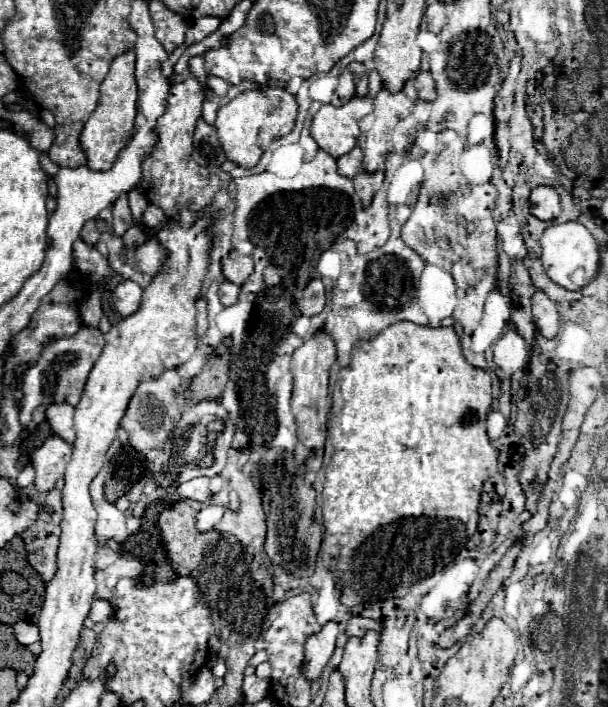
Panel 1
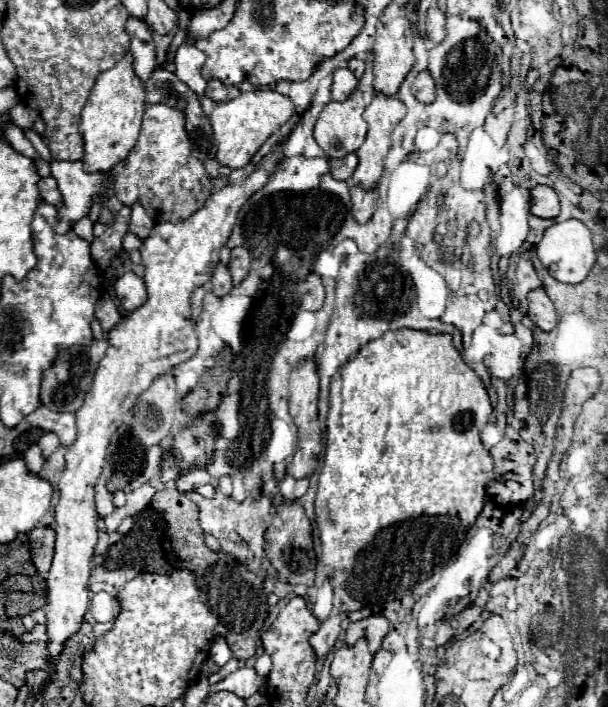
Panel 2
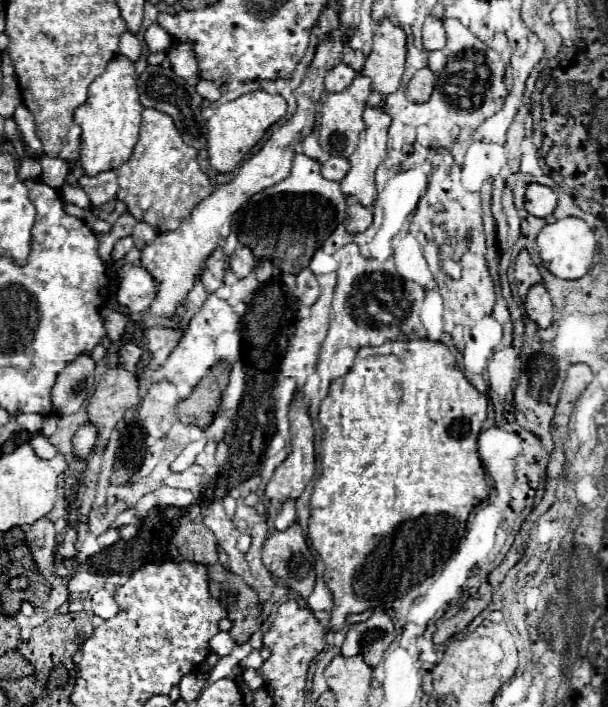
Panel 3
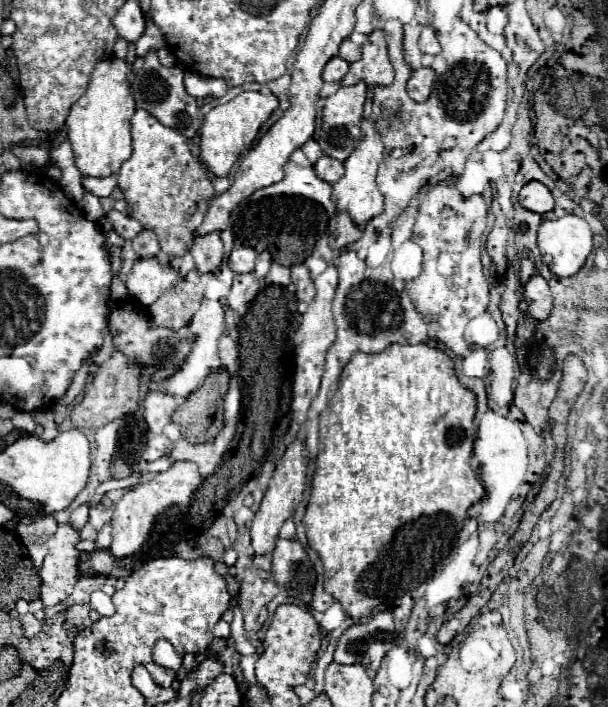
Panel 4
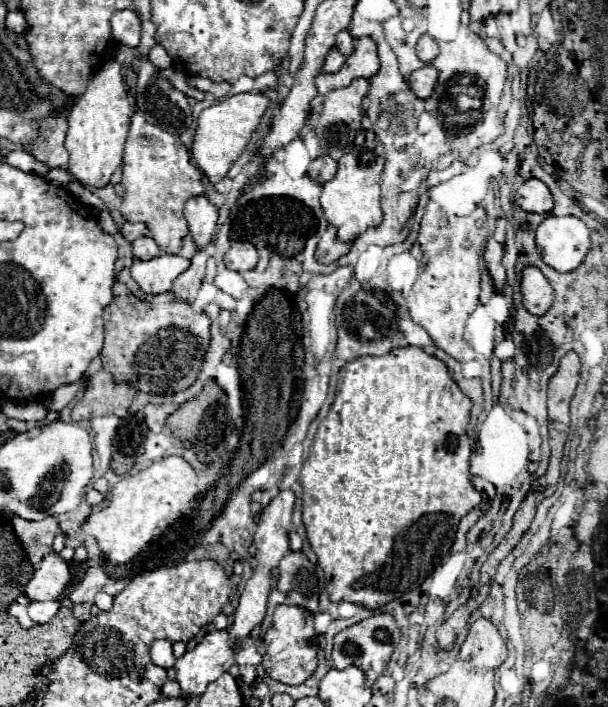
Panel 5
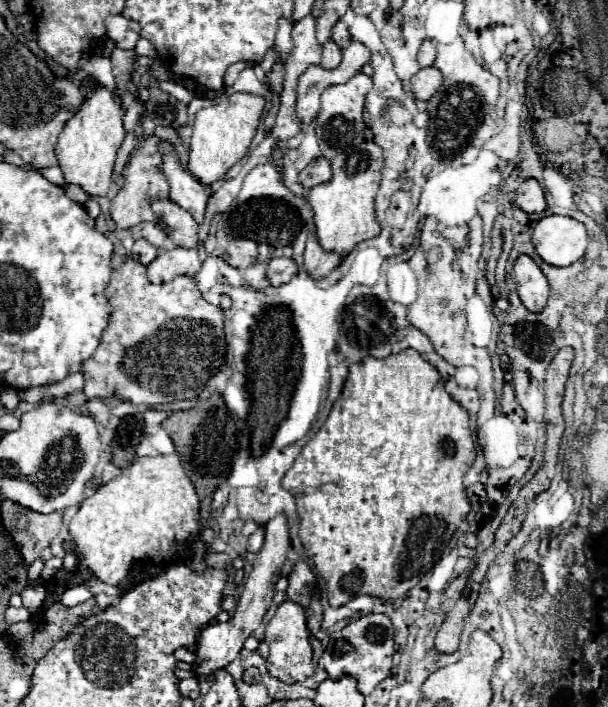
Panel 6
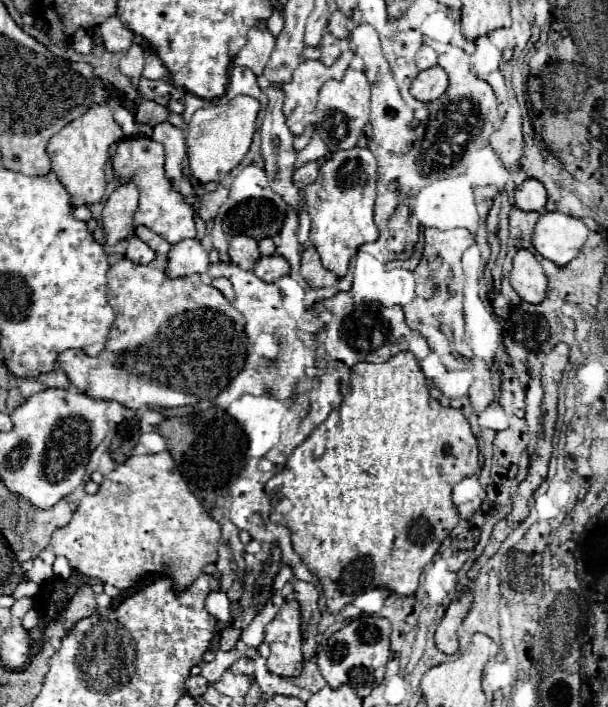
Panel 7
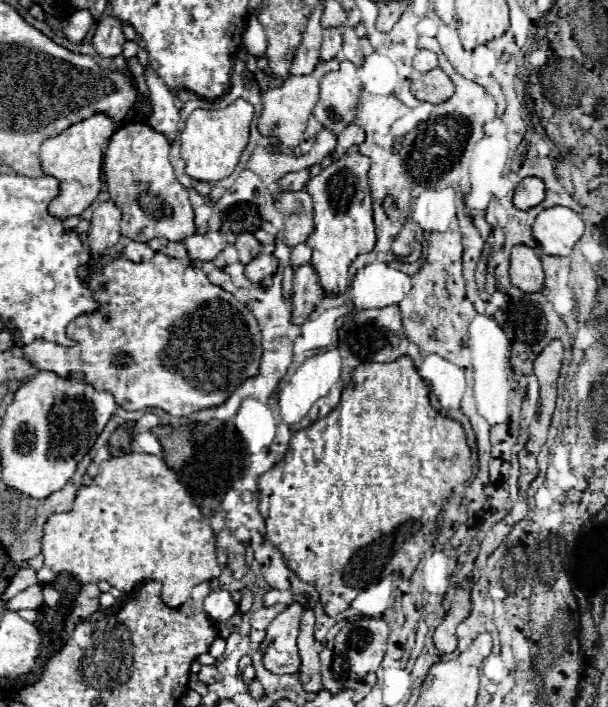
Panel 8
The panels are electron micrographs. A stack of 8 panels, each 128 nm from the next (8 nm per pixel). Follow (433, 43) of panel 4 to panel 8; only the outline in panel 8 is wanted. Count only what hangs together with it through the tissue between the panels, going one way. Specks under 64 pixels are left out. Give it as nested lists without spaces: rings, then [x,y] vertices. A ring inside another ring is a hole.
[[[418,50],[418,54],[414,56],[412,66],[414,66],[414,70],[418,70],[418,72],[424,74],[424,72],[434,70],[434,68],[438,66],[438,58],[436,58],[436,54],[430,52],[430,50]]]

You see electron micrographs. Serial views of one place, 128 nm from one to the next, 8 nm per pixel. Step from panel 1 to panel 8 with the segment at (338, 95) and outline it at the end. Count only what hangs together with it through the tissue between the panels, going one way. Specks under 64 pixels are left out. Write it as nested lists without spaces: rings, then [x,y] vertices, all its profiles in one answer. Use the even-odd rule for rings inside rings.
[[[324,28],[324,42],[322,42],[322,50],[320,50],[320,58],[322,60],[332,60],[338,56],[342,48],[342,34],[338,28]]]

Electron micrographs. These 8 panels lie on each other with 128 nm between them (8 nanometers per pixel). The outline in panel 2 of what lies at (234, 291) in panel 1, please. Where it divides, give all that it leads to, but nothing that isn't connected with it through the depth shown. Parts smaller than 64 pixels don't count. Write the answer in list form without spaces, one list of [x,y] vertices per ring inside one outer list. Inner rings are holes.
[[[218,264],[214,274],[212,274],[212,292],[216,296],[224,296],[232,290],[232,278],[230,278],[230,272],[226,268],[226,264]]]

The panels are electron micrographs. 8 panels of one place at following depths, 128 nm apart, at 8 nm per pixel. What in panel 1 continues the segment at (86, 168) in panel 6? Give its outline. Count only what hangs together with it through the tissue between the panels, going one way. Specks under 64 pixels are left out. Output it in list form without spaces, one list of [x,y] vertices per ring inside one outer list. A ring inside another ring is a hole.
[[[126,52],[118,56],[106,74],[106,78],[100,84],[100,98],[96,104],[96,110],[90,114],[88,122],[82,128],[80,134],[80,148],[86,154],[88,162],[100,162],[102,168],[108,168],[108,162],[116,162],[118,152],[128,146],[136,132],[136,80],[134,80],[134,52]]]

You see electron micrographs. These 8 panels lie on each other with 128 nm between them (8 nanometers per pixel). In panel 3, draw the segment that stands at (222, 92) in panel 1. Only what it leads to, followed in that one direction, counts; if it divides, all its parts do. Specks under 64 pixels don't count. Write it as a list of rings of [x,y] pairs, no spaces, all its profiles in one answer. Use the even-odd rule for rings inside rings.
[[[200,80],[198,86],[196,86],[196,90],[198,90],[198,94],[208,102],[214,102],[214,100],[218,100],[218,98],[222,96],[220,88],[218,88],[214,82],[210,82],[210,80]]]

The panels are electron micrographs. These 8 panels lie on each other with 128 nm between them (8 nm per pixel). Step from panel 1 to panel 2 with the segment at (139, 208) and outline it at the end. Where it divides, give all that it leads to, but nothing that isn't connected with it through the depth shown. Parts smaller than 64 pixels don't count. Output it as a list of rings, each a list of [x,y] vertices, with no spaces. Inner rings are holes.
[[[282,144],[272,146],[272,150],[254,166],[252,174],[242,184],[228,184],[216,190],[206,204],[196,210],[190,218],[178,224],[156,224],[148,218],[140,204],[132,206],[130,232],[144,240],[150,230],[152,234],[144,240],[142,264],[144,282],[148,288],[148,300],[144,306],[124,316],[114,330],[108,334],[108,350],[102,358],[92,390],[86,394],[82,408],[76,412],[76,440],[66,452],[66,468],[58,482],[60,500],[56,504],[56,552],[52,568],[48,572],[48,650],[50,658],[56,660],[62,652],[64,642],[80,630],[84,614],[88,610],[88,578],[90,578],[90,558],[94,556],[94,546],[98,542],[96,512],[94,512],[94,484],[102,472],[106,448],[110,438],[122,424],[124,414],[136,404],[138,396],[156,380],[158,376],[170,372],[176,364],[192,358],[198,350],[198,338],[194,332],[194,322],[190,318],[190,294],[210,282],[214,268],[220,262],[220,248],[228,242],[234,228],[240,206],[258,192],[270,176],[278,170],[282,162]]]

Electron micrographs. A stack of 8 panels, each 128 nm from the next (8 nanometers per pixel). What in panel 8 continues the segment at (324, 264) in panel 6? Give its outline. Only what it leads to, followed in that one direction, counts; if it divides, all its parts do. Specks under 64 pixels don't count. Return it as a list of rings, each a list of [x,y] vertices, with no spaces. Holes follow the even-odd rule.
[[[300,266],[292,280],[292,324],[300,326],[308,320],[316,302],[324,298],[324,290],[318,284],[318,276],[312,266]]]

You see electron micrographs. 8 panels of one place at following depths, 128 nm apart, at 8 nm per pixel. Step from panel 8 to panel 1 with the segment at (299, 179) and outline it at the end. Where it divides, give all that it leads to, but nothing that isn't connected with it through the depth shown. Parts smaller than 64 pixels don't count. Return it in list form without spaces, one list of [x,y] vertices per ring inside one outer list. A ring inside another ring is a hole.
[[[354,148],[352,152],[338,158],[338,174],[346,178],[354,178],[362,170],[362,150]]]

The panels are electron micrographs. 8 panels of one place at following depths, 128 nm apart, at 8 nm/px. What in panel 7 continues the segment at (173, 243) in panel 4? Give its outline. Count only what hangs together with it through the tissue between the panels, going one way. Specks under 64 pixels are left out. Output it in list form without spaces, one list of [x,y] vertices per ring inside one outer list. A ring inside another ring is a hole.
[[[130,184],[118,186],[104,204],[102,210],[102,228],[106,244],[118,244],[128,238],[128,232],[134,232],[134,210],[138,206],[138,188]]]

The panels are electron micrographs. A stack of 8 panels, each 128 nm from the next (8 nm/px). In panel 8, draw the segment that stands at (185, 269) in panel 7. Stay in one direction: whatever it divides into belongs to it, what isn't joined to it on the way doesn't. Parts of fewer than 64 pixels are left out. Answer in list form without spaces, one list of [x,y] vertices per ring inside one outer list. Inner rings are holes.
[[[206,232],[206,234],[192,234],[184,240],[188,254],[192,260],[196,262],[210,262],[218,256],[218,252],[222,252],[228,242],[224,240],[222,232]]]

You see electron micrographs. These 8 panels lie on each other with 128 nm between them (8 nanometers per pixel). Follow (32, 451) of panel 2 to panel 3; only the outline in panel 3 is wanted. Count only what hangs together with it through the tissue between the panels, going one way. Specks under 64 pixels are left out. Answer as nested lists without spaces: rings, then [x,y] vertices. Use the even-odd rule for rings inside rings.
[[[42,434],[34,436],[34,438],[30,440],[30,446],[36,450],[36,454],[38,454],[40,458],[52,458],[52,456],[56,454],[56,446],[54,446],[46,436],[42,436]]]

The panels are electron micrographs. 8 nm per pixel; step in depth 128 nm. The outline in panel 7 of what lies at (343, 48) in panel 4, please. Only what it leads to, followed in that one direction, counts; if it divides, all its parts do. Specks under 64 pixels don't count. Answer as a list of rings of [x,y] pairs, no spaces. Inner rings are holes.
[[[334,10],[330,20],[328,20],[328,30],[338,36],[338,38],[348,38],[348,16],[342,14],[340,10]]]

